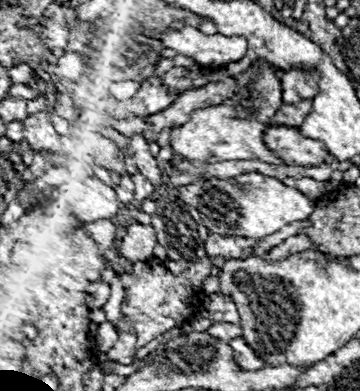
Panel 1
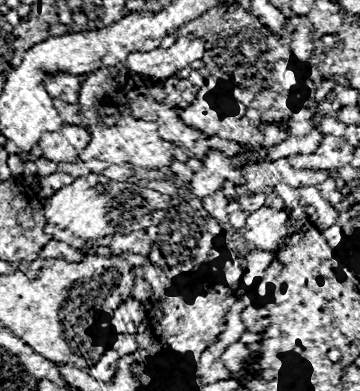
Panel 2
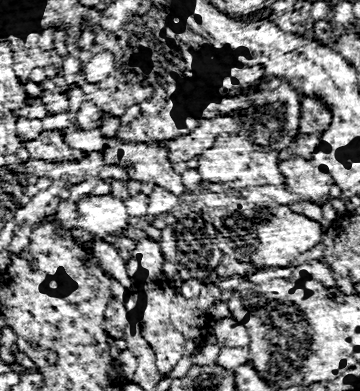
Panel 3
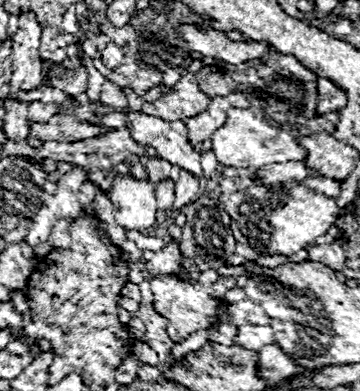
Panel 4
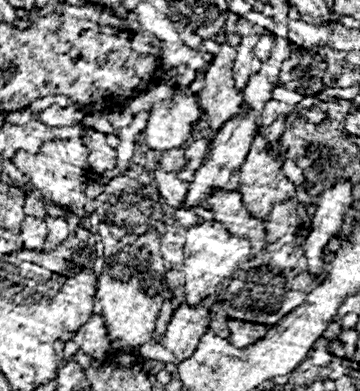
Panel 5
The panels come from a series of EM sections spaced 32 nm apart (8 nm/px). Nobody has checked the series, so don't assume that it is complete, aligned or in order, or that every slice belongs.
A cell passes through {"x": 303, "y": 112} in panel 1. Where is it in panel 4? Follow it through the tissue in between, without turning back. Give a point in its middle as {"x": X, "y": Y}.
{"x": 324, "y": 123}

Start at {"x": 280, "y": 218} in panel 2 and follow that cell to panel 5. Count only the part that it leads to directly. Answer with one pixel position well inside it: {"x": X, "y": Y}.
{"x": 169, "y": 123}

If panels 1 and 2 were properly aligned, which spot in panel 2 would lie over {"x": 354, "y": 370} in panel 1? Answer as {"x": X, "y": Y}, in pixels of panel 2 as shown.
{"x": 5, "y": 358}

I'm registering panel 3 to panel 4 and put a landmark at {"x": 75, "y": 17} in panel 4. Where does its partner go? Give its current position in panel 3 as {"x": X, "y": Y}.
{"x": 54, "y": 33}

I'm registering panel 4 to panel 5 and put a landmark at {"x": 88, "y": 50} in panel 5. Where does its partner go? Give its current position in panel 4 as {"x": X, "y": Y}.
{"x": 72, "y": 285}

